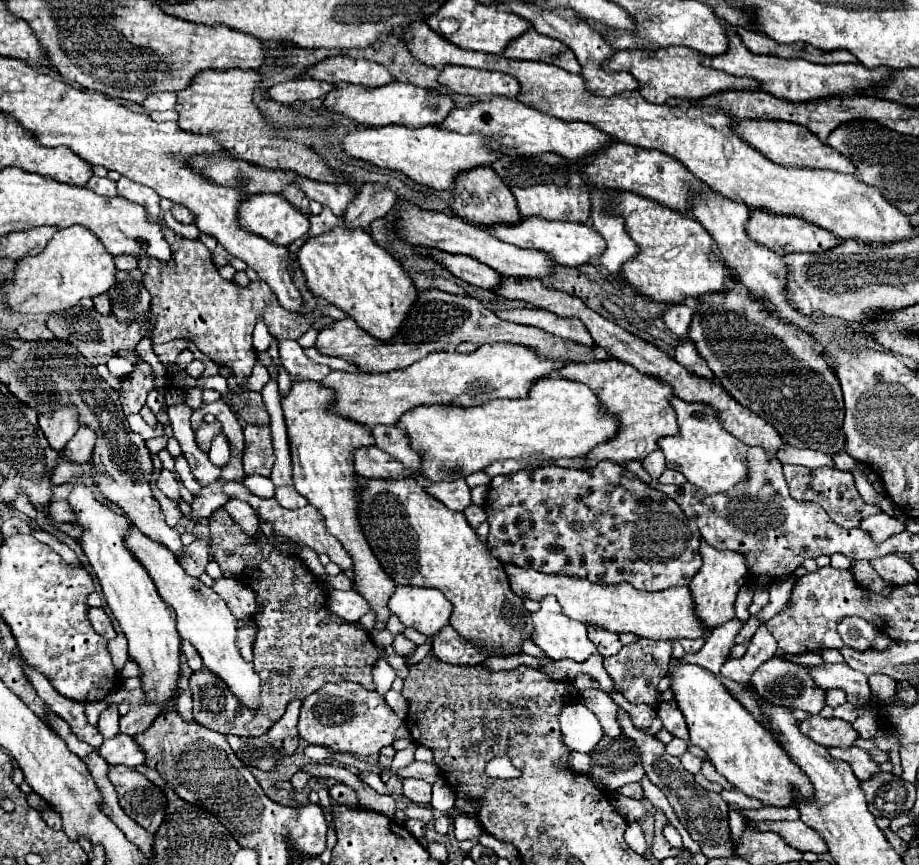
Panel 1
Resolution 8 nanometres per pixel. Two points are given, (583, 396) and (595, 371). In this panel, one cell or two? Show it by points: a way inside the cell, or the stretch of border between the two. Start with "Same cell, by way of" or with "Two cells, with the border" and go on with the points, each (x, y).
Two cells, with the border (556, 375), (567, 380), (586, 384), (595, 392), (601, 404), (610, 413), (616, 414), (619, 417), (620, 426), (615, 437), (591, 450)

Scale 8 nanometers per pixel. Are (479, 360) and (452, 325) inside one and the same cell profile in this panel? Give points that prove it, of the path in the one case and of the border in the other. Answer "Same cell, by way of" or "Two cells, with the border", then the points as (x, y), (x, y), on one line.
Two cells, with the border (478, 345), (488, 343), (524, 344), (530, 347), (534, 347), (534, 349), (537, 349), (540, 352), (540, 355), (552, 359), (559, 359)

